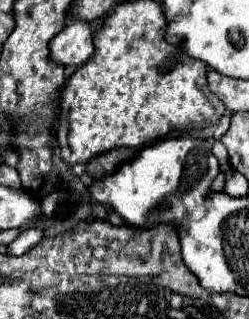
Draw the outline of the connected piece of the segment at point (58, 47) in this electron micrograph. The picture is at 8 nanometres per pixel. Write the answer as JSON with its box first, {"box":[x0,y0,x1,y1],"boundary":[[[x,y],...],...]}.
{"box":[50,19,94,67],"boundary":[[[82,19],[70,21],[50,43],[52,59],[64,67],[80,67],[94,53],[92,39],[90,23]]]}

